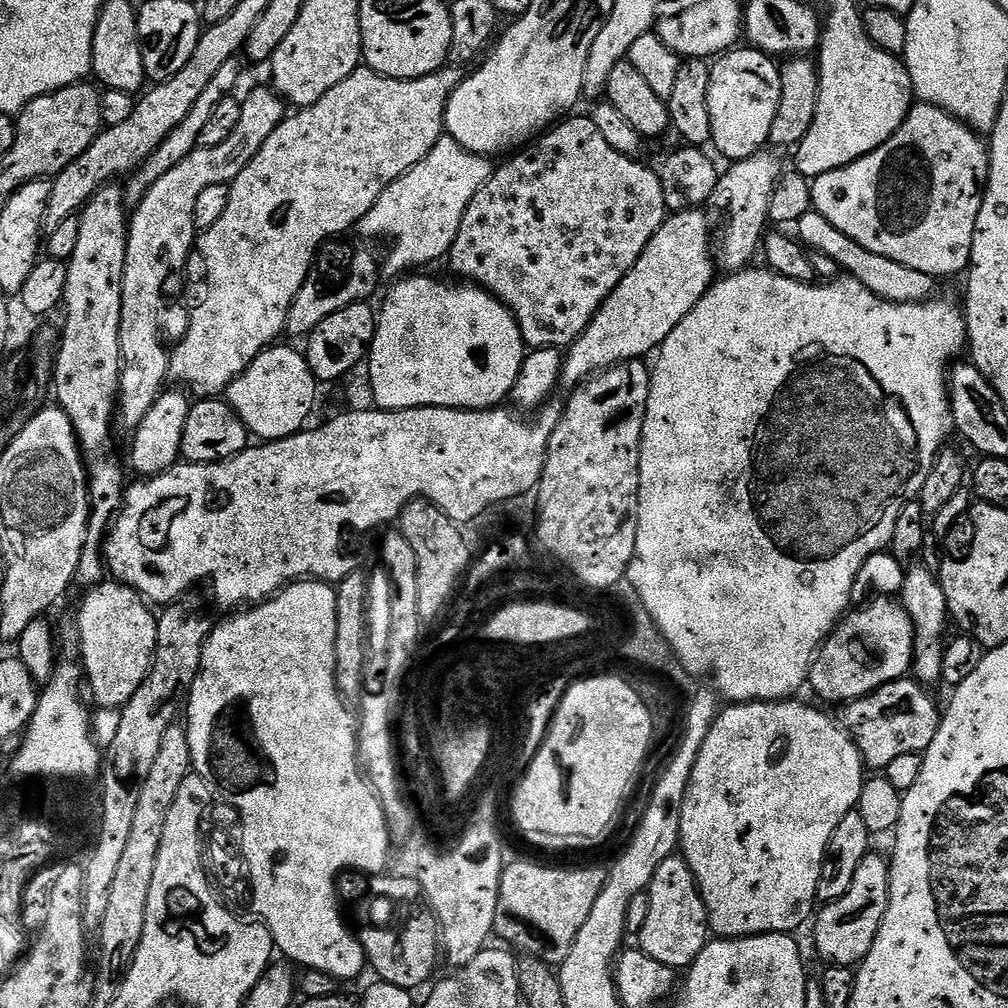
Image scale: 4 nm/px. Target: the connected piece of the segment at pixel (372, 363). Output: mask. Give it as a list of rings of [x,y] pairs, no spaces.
[[[408,274],[397,279],[393,283],[396,285],[385,294],[384,305],[378,308],[376,333],[366,357],[369,364],[370,384],[373,386],[375,407],[386,412],[400,412],[404,408],[465,408],[477,412],[483,408],[503,405],[512,395],[512,387],[522,370],[522,362],[526,355],[526,345],[516,317],[498,297],[490,295],[484,288],[477,288],[471,282],[447,284],[444,280],[431,280],[428,276],[420,275],[424,274]]]

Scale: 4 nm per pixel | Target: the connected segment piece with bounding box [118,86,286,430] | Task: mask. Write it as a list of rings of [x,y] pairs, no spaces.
[[[271,87],[256,88],[248,97],[243,97],[240,109],[242,118],[238,118],[238,126],[222,146],[213,148],[199,147],[189,154],[185,160],[178,162],[174,170],[162,174],[154,186],[148,188],[140,203],[135,205],[128,225],[128,245],[126,246],[126,266],[122,274],[122,326],[120,327],[120,390],[118,393],[118,424],[127,430],[134,430],[142,418],[146,418],[146,410],[154,406],[160,397],[166,381],[169,379],[168,365],[172,362],[172,349],[179,344],[188,329],[189,309],[184,309],[184,267],[188,264],[188,255],[193,255],[198,233],[194,226],[194,206],[198,202],[198,194],[206,190],[206,186],[215,184],[231,185],[233,180],[242,174],[244,167],[262,150],[262,142],[274,134],[276,127],[286,118],[285,101],[276,95]]]

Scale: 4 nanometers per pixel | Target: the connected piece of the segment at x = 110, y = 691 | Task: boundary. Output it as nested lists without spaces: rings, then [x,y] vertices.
[[[101,582],[87,589],[88,597],[80,604],[80,613],[76,616],[76,632],[80,635],[80,656],[84,659],[82,672],[86,677],[86,688],[92,691],[91,703],[97,709],[123,709],[130,703],[134,694],[138,694],[138,686],[146,678],[152,665],[152,656],[156,652],[157,613],[150,607],[139,592],[119,582]]]

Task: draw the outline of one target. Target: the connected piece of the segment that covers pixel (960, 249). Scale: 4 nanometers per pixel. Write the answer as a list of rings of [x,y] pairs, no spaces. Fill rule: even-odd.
[[[913,103],[908,117],[902,122],[902,126],[898,126],[894,135],[882,146],[878,146],[878,150],[874,150],[846,166],[835,168],[826,174],[817,176],[811,181],[812,207],[815,212],[822,214],[822,218],[826,218],[826,222],[830,222],[830,226],[834,226],[842,234],[846,234],[846,238],[854,238],[854,242],[858,242],[858,246],[866,246],[866,250],[870,250],[874,254],[882,254],[882,258],[890,258],[902,266],[910,266],[910,270],[918,270],[933,278],[956,276],[960,271],[961,275],[972,262],[972,243],[978,222],[978,210],[982,210],[984,185],[988,183],[988,153],[990,148],[985,141],[983,144],[980,140],[983,140],[981,133],[969,128],[963,120],[954,118],[946,110],[933,104]]]

